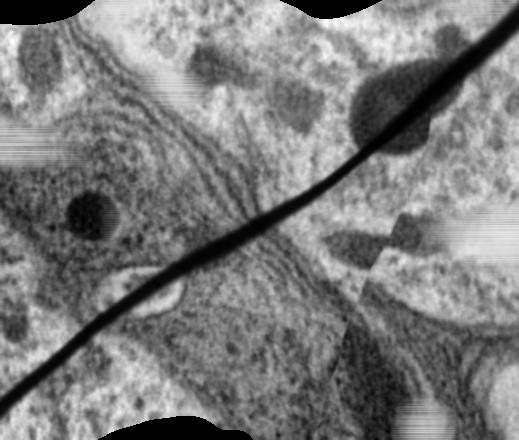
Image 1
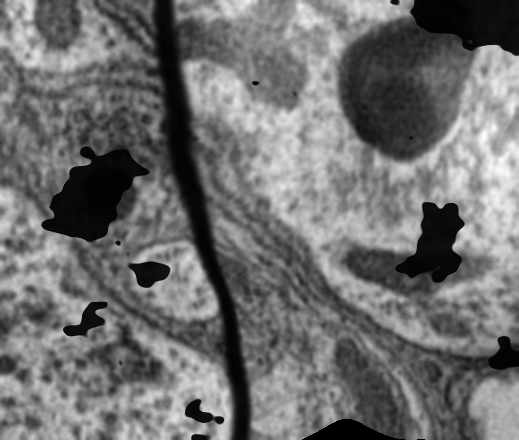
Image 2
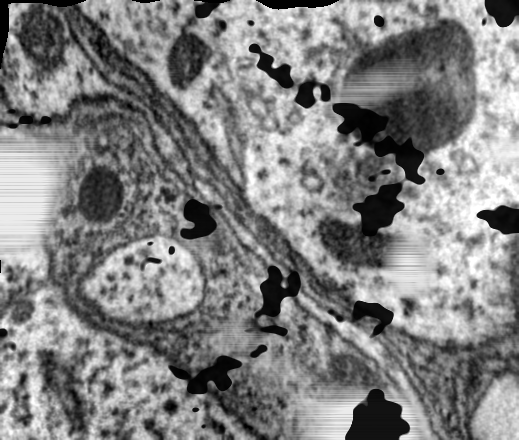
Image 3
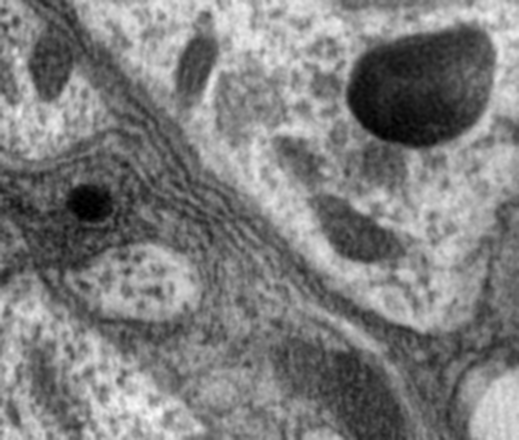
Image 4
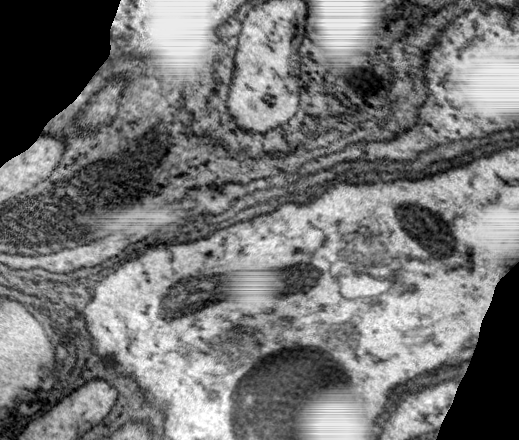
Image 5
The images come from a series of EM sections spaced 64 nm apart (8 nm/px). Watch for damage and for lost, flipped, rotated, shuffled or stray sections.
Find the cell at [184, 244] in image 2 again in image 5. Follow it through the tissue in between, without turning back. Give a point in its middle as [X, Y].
[264, 90]

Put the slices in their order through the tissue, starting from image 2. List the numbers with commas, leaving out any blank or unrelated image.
2, 1, 3, 4, 5

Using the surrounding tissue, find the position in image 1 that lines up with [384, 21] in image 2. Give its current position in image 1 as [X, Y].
[402, 63]

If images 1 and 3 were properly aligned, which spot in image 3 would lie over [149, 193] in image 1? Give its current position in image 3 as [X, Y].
[146, 162]

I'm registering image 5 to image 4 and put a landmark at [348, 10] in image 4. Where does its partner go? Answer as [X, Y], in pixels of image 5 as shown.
[401, 390]

